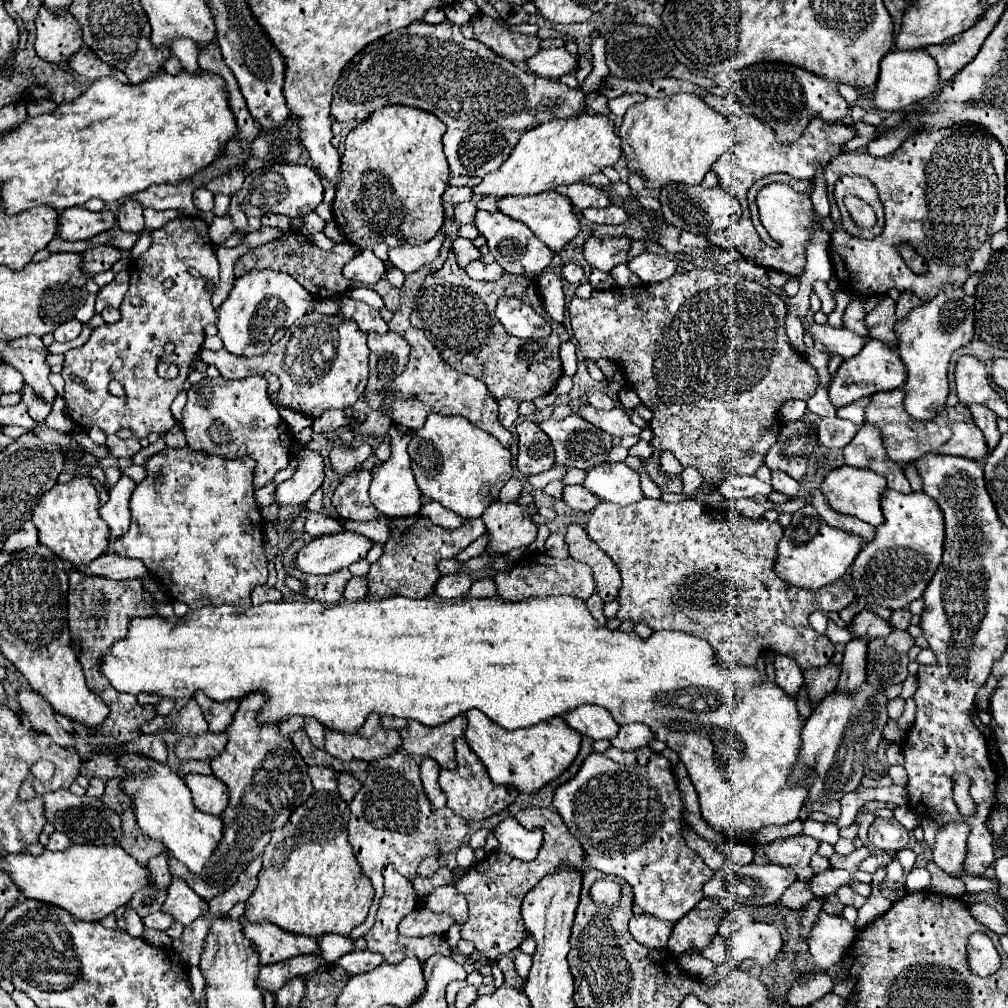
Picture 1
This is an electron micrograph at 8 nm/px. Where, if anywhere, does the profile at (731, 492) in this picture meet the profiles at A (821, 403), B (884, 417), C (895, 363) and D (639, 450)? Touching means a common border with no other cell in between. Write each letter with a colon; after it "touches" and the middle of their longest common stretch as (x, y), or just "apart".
A: apart
B: apart
C: apart
D: apart

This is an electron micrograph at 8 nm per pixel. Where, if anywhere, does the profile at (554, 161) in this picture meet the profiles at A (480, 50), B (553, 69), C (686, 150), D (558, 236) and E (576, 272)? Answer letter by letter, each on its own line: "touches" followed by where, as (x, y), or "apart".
A: touches (527, 131)
B: apart
C: touches (620, 142)
D: touches (526, 195)
E: apart

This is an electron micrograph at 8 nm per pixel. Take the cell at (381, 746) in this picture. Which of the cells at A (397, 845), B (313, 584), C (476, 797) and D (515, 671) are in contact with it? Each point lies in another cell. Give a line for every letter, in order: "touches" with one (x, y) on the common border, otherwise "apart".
A: touches (385, 755)
B: apart
C: apart
D: touches (357, 729)

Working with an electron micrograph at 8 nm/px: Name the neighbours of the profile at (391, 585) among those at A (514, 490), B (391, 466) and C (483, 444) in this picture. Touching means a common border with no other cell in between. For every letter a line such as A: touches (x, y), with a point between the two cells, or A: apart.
A: apart
B: touches (401, 516)
C: touches (472, 518)

